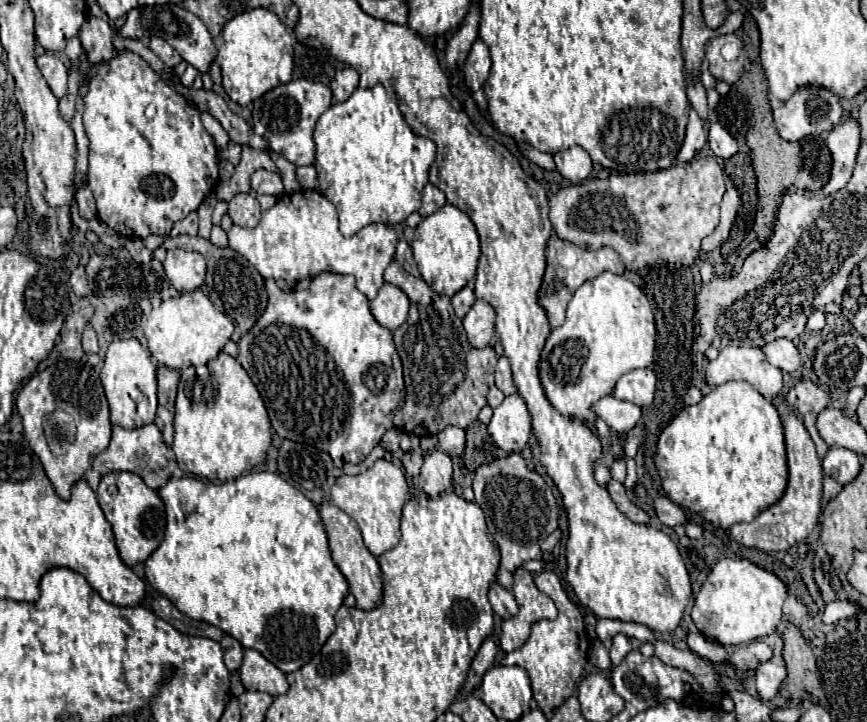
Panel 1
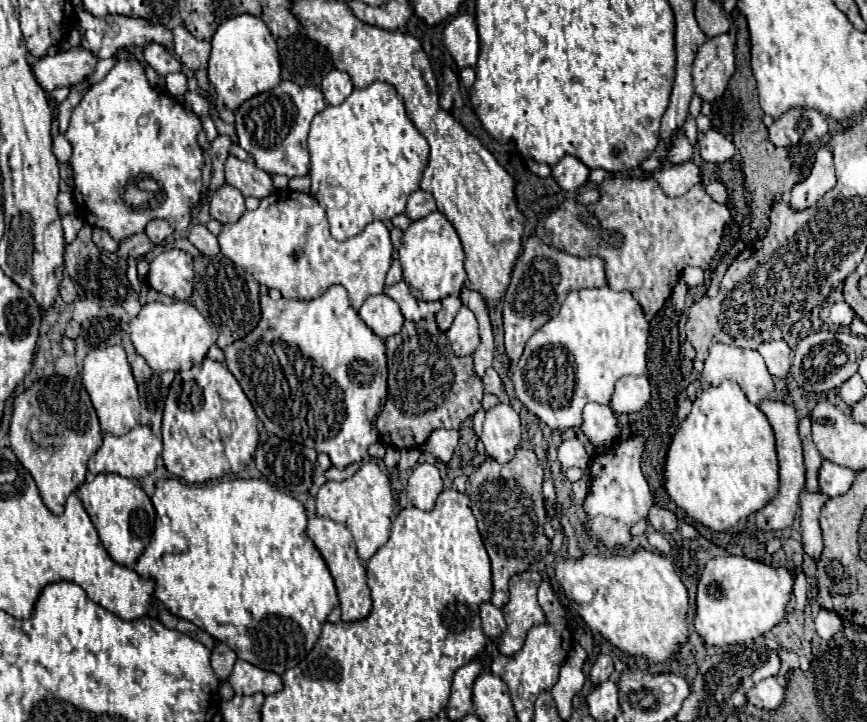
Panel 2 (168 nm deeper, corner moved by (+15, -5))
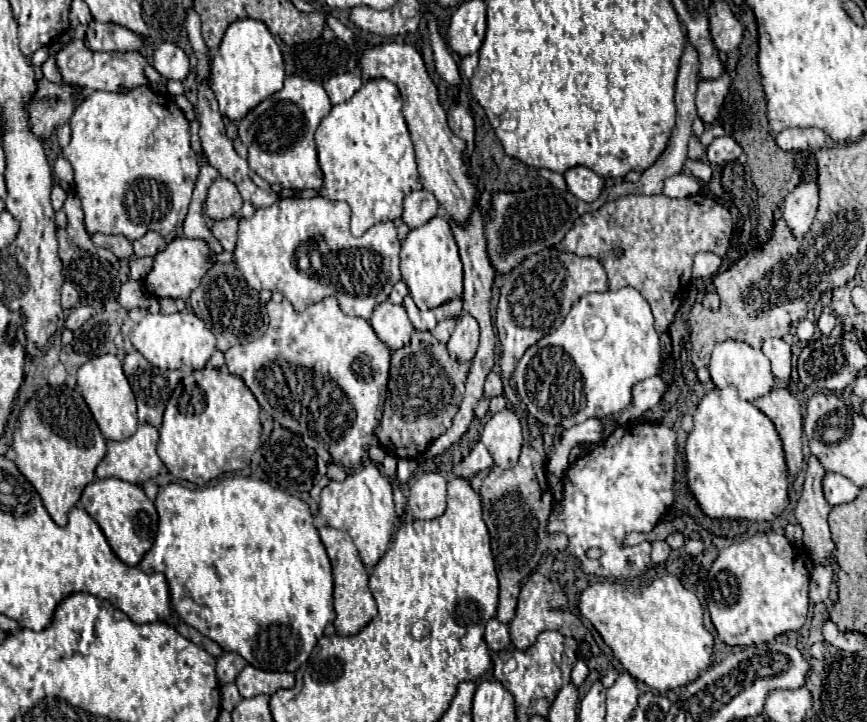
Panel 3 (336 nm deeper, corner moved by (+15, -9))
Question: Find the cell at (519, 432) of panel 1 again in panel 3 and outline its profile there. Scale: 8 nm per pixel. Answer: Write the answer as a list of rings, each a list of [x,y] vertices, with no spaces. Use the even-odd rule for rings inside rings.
[[[510,409],[494,413],[484,425],[480,441],[486,445],[498,467],[512,469],[512,465],[516,465],[518,461],[518,451],[524,443],[520,419]]]

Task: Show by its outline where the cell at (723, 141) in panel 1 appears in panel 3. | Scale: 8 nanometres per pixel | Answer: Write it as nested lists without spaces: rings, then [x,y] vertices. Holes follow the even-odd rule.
[[[718,137],[706,151],[706,157],[712,165],[722,165],[728,161],[736,161],[742,153],[742,147],[732,137]]]

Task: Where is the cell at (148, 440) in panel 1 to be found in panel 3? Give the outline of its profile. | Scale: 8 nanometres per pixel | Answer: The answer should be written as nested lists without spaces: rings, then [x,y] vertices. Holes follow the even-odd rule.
[[[138,425],[138,431],[126,441],[108,441],[108,453],[96,469],[98,479],[120,479],[128,483],[144,483],[156,477],[162,461],[156,453],[158,429]]]

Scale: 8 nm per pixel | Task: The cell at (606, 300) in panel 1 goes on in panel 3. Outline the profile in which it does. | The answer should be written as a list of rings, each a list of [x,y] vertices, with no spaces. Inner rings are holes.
[[[622,287],[620,291],[588,293],[582,297],[556,331],[548,333],[524,353],[516,365],[514,381],[518,397],[526,403],[530,417],[544,425],[560,425],[566,429],[568,425],[576,425],[590,417],[602,419],[626,409],[632,403],[632,387],[638,381],[656,375],[660,363],[662,347],[654,329],[650,305],[634,287]]]

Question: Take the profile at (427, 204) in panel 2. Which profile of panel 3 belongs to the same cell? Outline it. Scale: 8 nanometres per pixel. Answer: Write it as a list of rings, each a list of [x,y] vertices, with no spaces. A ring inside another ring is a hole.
[[[426,189],[412,191],[408,197],[404,197],[402,221],[410,229],[422,227],[426,221],[436,217],[436,211],[438,211],[438,201],[430,191],[426,191]]]

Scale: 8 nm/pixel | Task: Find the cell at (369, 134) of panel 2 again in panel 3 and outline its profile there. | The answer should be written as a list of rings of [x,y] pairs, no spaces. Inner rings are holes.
[[[370,79],[352,95],[352,99],[334,105],[316,131],[316,147],[320,169],[324,173],[324,187],[320,189],[320,195],[332,201],[346,201],[350,205],[350,233],[354,237],[360,237],[382,219],[398,219],[402,215],[404,195],[422,187],[416,169],[414,145],[402,115],[402,97],[398,87],[388,79]],[[382,201],[390,209],[384,211],[384,215],[382,209],[374,215],[374,211],[378,211],[374,205]]]

